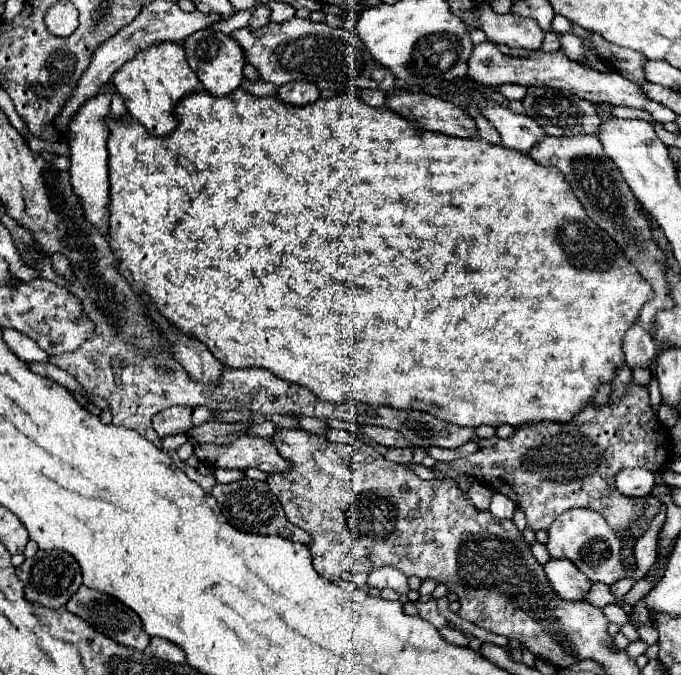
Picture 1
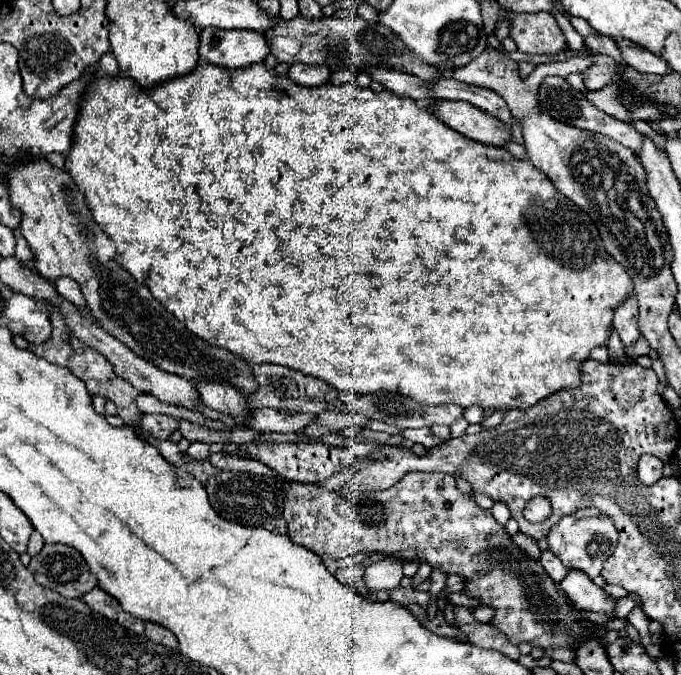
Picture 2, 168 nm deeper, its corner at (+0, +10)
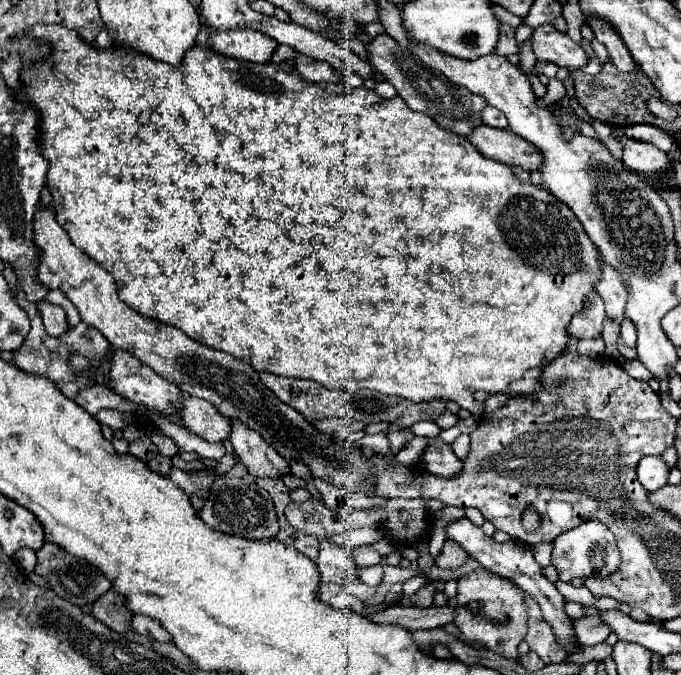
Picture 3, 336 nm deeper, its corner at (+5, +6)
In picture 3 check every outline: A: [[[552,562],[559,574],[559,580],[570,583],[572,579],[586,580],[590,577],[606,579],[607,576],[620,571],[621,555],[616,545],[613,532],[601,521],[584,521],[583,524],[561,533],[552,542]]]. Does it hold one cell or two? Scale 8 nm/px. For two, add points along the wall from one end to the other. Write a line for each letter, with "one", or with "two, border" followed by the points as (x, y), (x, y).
A: one

